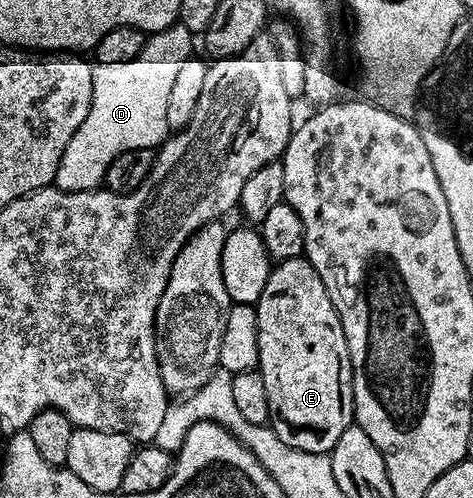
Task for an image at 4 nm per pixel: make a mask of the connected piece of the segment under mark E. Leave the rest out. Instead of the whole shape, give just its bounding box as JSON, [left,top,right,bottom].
[254,257,355,455]

